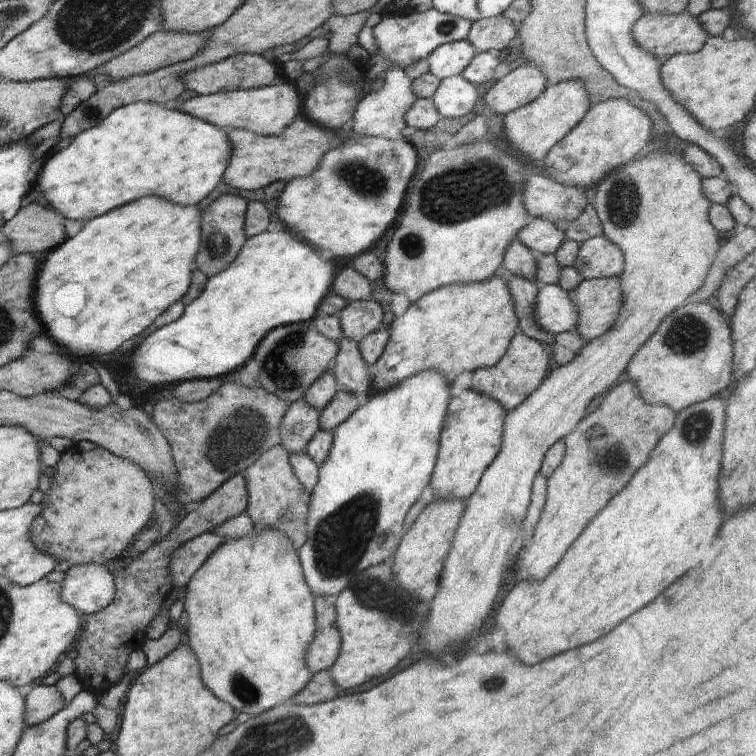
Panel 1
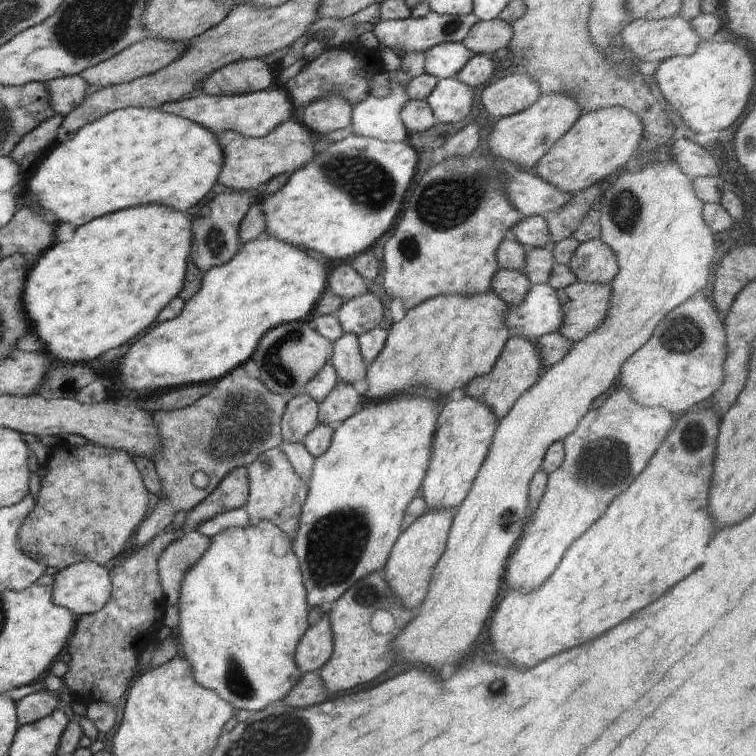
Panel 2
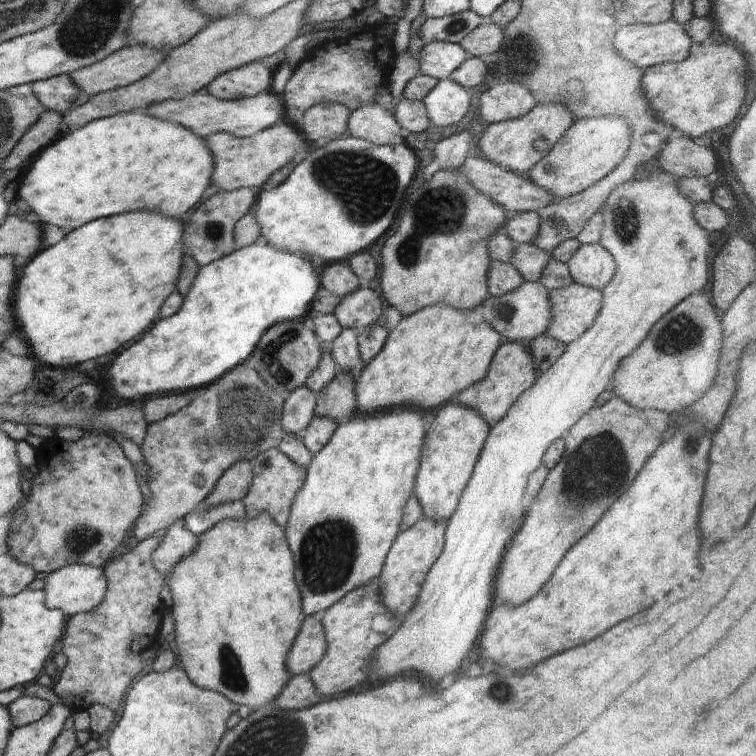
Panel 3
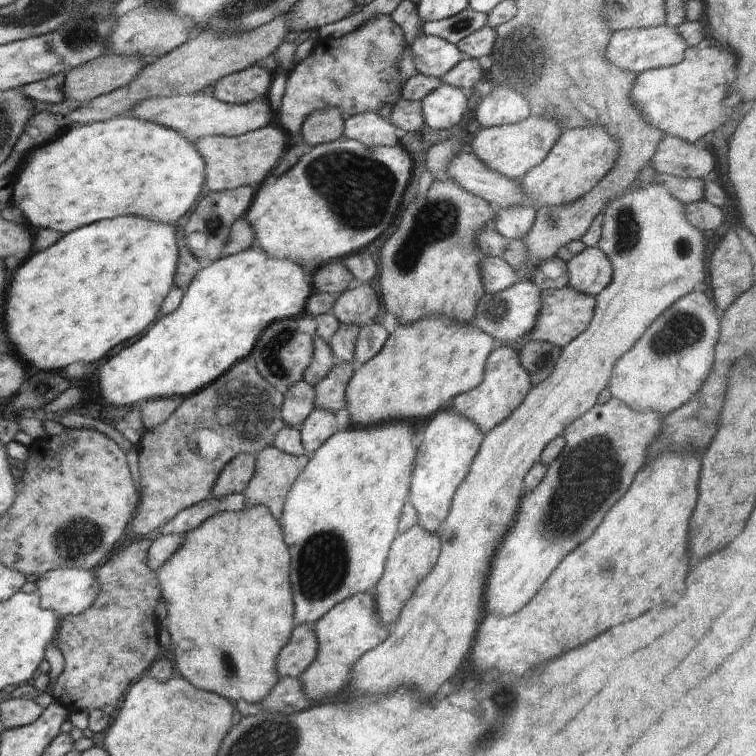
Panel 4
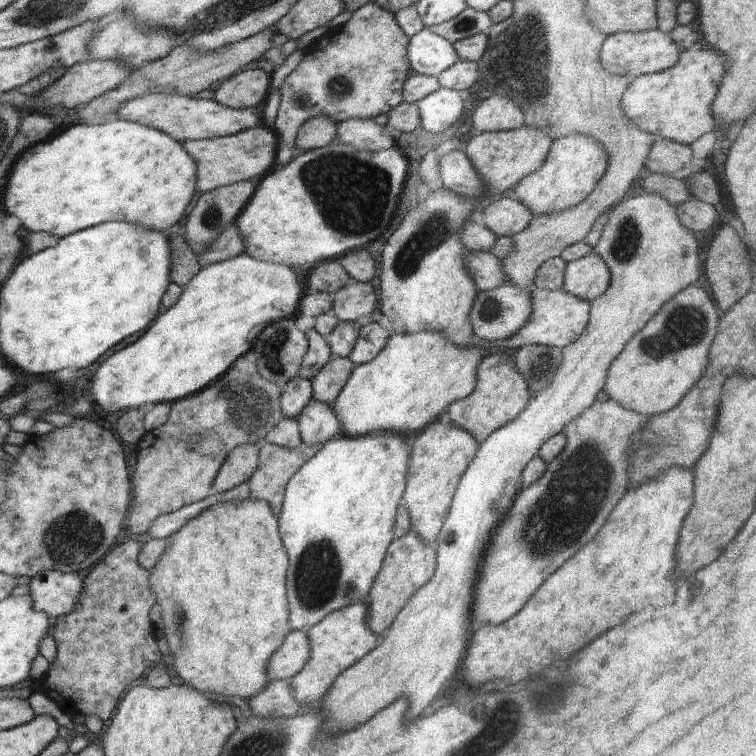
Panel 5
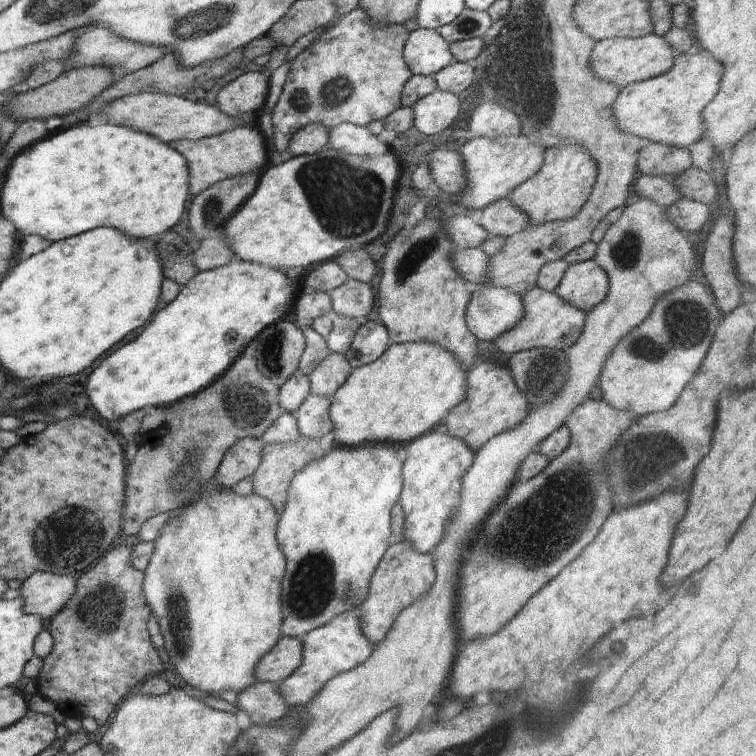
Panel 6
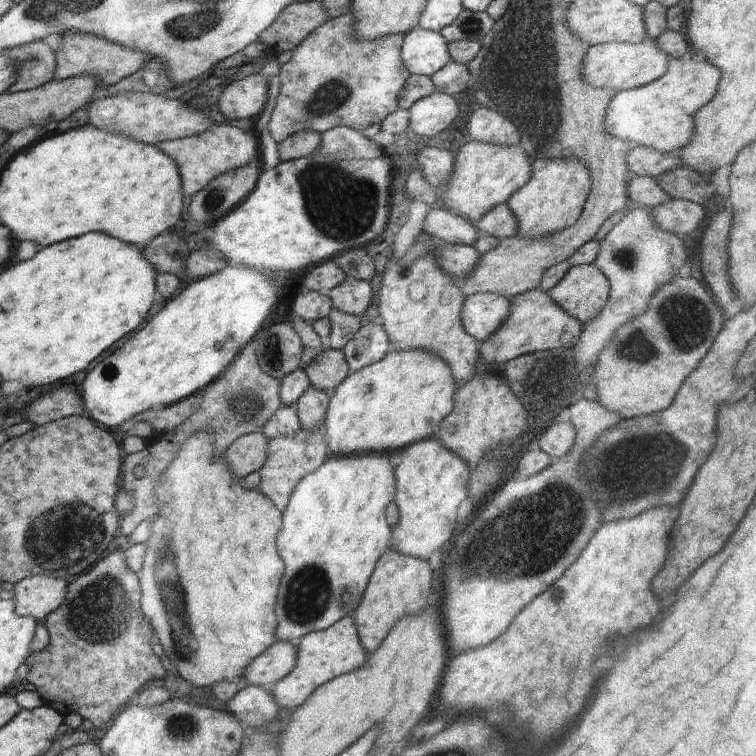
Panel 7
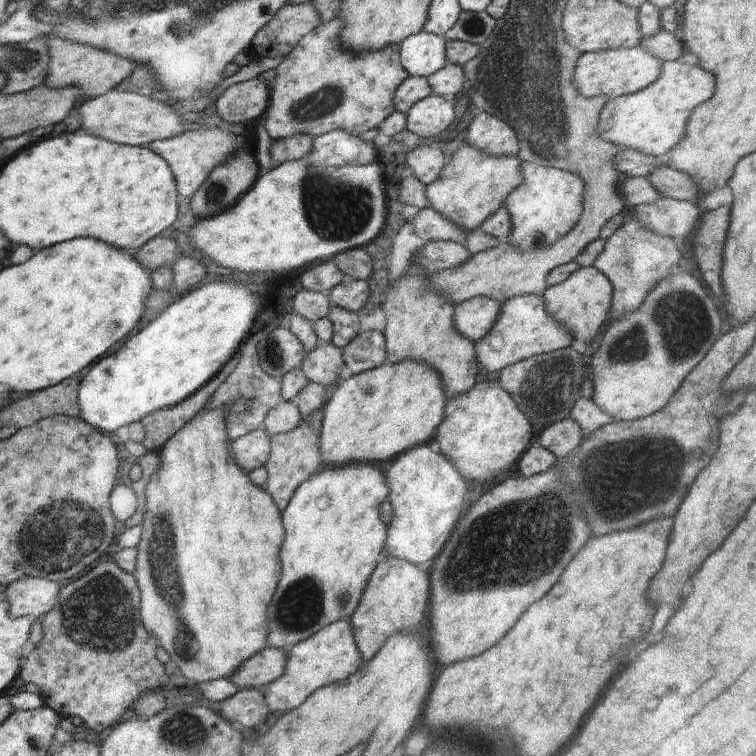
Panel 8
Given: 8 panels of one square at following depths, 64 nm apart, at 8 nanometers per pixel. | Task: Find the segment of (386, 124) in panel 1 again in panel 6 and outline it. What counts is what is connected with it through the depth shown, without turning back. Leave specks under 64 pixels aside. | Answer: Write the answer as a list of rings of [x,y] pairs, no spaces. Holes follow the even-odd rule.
[[[343,122],[328,132],[328,147],[356,156],[380,156],[389,150],[388,144],[380,142],[368,125],[360,126]]]

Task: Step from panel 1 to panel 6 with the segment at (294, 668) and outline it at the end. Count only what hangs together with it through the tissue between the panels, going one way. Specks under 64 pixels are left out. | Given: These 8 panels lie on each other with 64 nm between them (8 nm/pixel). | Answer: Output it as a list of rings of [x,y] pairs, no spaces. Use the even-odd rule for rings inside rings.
[[[215,476],[209,484],[188,505],[181,506],[180,511],[172,512],[173,518],[164,526],[161,536],[155,541],[156,549],[147,565],[144,574],[142,592],[144,600],[150,606],[150,614],[156,618],[160,631],[164,637],[163,646],[169,656],[171,664],[178,672],[178,676],[196,688],[207,694],[219,696],[220,692],[234,690],[236,695],[244,692],[250,684],[257,682],[256,666],[279,640],[282,626],[282,594],[280,594],[280,582],[286,573],[287,563],[284,554],[277,542],[277,523],[279,516],[274,511],[273,505],[266,499],[254,494],[241,496],[232,493],[229,489],[220,489],[213,486]]]

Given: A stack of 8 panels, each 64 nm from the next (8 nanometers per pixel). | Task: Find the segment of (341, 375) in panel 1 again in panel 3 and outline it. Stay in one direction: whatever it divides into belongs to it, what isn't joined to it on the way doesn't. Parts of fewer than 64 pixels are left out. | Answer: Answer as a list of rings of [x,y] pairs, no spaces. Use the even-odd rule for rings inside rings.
[[[344,328],[338,338],[330,345],[335,366],[339,372],[354,371],[358,376],[363,368],[358,350],[357,334],[350,328]]]

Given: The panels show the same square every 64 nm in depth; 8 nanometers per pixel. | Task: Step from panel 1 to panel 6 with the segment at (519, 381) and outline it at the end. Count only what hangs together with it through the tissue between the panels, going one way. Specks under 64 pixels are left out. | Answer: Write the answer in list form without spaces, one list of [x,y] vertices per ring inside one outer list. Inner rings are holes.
[[[489,359],[480,362],[478,366],[474,367],[466,376],[466,384],[469,385],[468,390],[466,390],[466,398],[464,401],[460,402],[456,408],[452,408],[448,412],[446,428],[448,429],[448,436],[454,436],[454,438],[460,438],[466,442],[466,446],[474,452],[476,452],[488,442],[492,440],[494,436],[498,434],[504,434],[506,430],[514,430],[516,426],[522,424],[522,420],[526,418],[529,413],[529,408],[524,398],[524,394],[516,388],[514,380],[512,380],[512,374],[510,374],[510,368],[508,365],[502,364],[500,359]]]

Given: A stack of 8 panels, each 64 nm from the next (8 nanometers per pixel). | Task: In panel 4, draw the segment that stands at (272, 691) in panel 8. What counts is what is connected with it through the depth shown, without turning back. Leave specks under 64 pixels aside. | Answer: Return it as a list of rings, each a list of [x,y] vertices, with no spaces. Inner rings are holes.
[[[375,588],[348,598],[336,604],[319,621],[315,622],[314,634],[318,640],[318,650],[314,662],[299,675],[308,700],[328,700],[342,693],[348,685],[350,672],[359,658],[369,650],[376,648],[388,638],[390,627],[378,622],[378,612],[374,600]]]

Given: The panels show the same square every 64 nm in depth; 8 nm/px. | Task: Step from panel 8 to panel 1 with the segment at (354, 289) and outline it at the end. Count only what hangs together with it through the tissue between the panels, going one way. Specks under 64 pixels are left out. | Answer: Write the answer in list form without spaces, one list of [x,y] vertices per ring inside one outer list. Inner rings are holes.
[[[372,298],[349,302],[339,313],[342,336],[359,343],[370,332],[378,330],[382,318],[382,306]]]

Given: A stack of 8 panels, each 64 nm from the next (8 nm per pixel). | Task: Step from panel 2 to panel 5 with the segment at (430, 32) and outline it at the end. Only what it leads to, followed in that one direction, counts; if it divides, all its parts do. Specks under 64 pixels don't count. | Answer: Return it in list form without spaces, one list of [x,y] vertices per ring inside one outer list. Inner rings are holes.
[[[467,6],[452,20],[432,25],[427,29],[454,44],[459,40],[476,36],[476,34],[486,33],[492,25],[492,20],[487,12],[477,11]]]

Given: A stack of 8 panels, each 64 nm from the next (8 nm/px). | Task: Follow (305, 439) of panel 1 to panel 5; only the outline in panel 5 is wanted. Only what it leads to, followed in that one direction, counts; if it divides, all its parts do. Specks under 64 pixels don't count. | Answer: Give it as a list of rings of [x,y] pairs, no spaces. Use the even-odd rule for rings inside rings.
[[[297,375],[282,388],[280,407],[283,417],[298,420],[312,400],[311,382]]]

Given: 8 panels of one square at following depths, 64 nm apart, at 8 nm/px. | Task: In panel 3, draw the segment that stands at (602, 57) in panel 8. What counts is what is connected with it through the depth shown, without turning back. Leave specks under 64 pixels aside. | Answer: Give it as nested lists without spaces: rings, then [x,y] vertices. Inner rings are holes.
[[[670,19],[660,24],[629,24],[619,26],[614,36],[614,48],[628,58],[628,62],[636,64],[640,70],[646,70],[655,64],[663,62],[682,62],[690,52],[694,43],[692,38],[684,32],[683,24]]]

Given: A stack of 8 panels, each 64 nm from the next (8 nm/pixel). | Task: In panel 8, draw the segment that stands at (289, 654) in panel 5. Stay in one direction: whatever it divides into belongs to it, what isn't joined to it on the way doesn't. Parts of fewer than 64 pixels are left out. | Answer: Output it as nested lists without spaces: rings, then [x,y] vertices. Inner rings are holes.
[[[262,648],[260,652],[244,660],[240,668],[236,668],[235,674],[230,676],[230,682],[234,682],[239,689],[262,689],[284,674],[286,654],[278,648]]]

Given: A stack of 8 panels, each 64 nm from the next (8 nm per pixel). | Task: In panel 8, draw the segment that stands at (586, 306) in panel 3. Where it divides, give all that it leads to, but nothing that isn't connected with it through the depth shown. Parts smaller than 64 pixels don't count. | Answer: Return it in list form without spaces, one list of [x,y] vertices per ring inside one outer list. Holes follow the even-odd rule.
[[[515,296],[500,306],[498,318],[484,338],[474,343],[476,362],[481,374],[492,374],[504,370],[510,364],[518,364],[531,356],[570,347],[574,336],[546,310],[544,298],[540,296]]]

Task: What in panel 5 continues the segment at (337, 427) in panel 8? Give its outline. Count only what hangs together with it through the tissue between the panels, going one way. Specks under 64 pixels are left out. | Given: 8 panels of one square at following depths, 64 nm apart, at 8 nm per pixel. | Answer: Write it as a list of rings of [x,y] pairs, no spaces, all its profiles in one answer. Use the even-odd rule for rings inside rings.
[[[439,329],[392,335],[385,348],[371,362],[355,366],[348,383],[332,405],[337,418],[340,418],[341,431],[348,437],[364,437],[386,431],[399,431],[409,436],[409,432],[426,428],[438,420],[452,402],[467,398],[476,389],[477,369],[483,360],[479,343],[467,347],[457,345]]]

